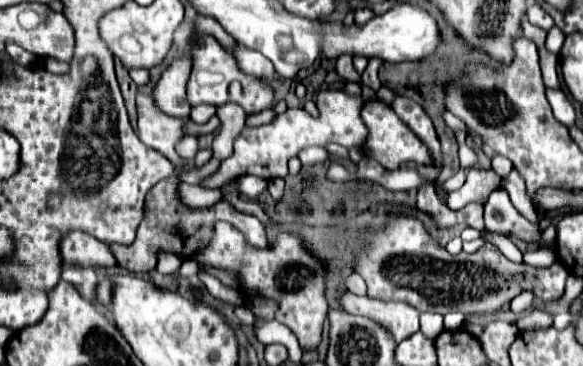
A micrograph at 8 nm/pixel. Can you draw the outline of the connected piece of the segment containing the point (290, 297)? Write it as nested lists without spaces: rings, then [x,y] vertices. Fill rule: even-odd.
[[[217,223],[213,241],[207,249],[199,251],[193,257],[197,263],[207,263],[213,267],[233,269],[239,273],[243,293],[259,291],[269,299],[279,303],[279,311],[275,319],[285,323],[299,339],[303,349],[315,349],[321,341],[321,329],[327,317],[327,300],[325,299],[325,269],[323,265],[307,253],[303,241],[295,235],[281,233],[277,237],[275,247],[271,249],[255,249],[249,247],[243,235],[229,223]]]

